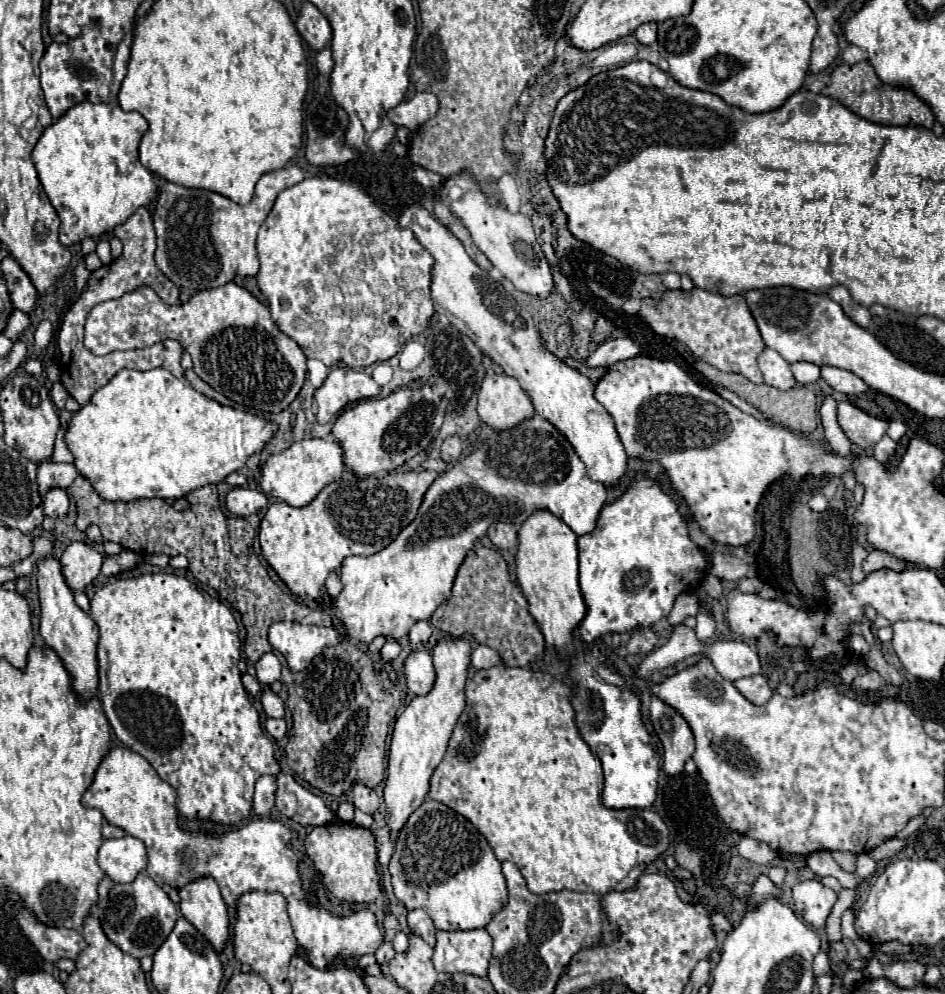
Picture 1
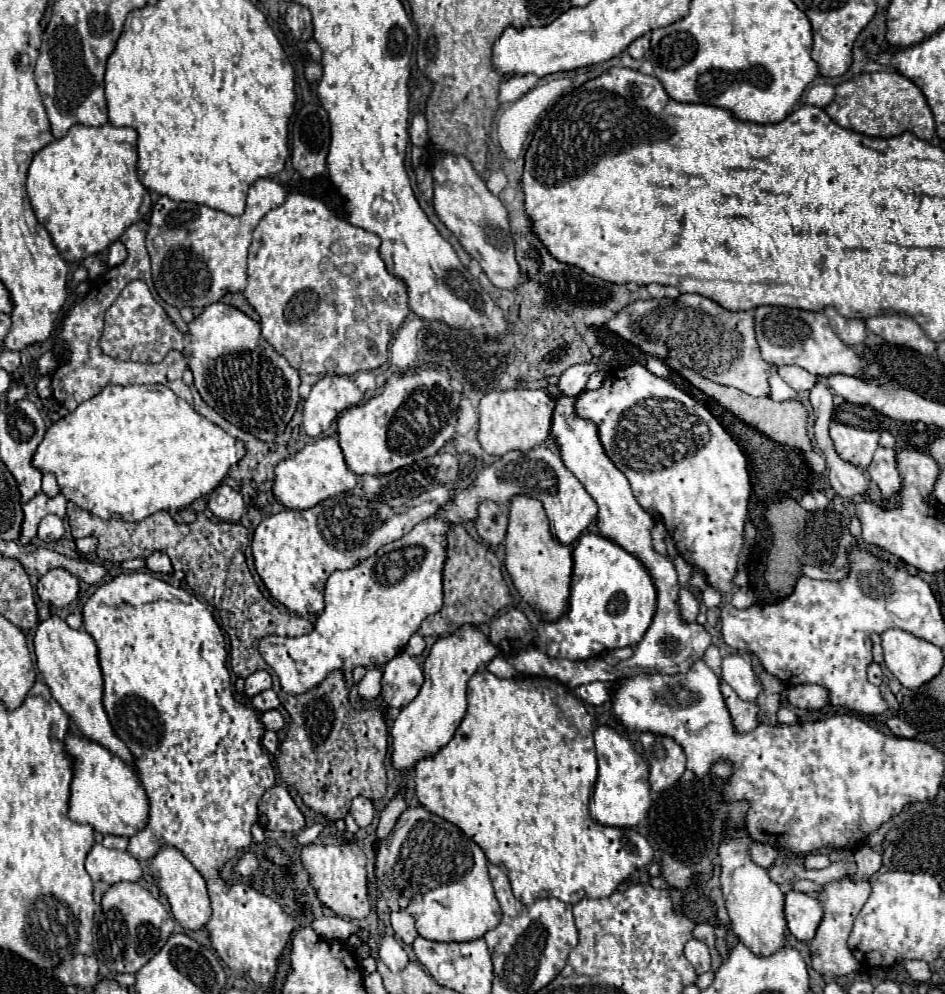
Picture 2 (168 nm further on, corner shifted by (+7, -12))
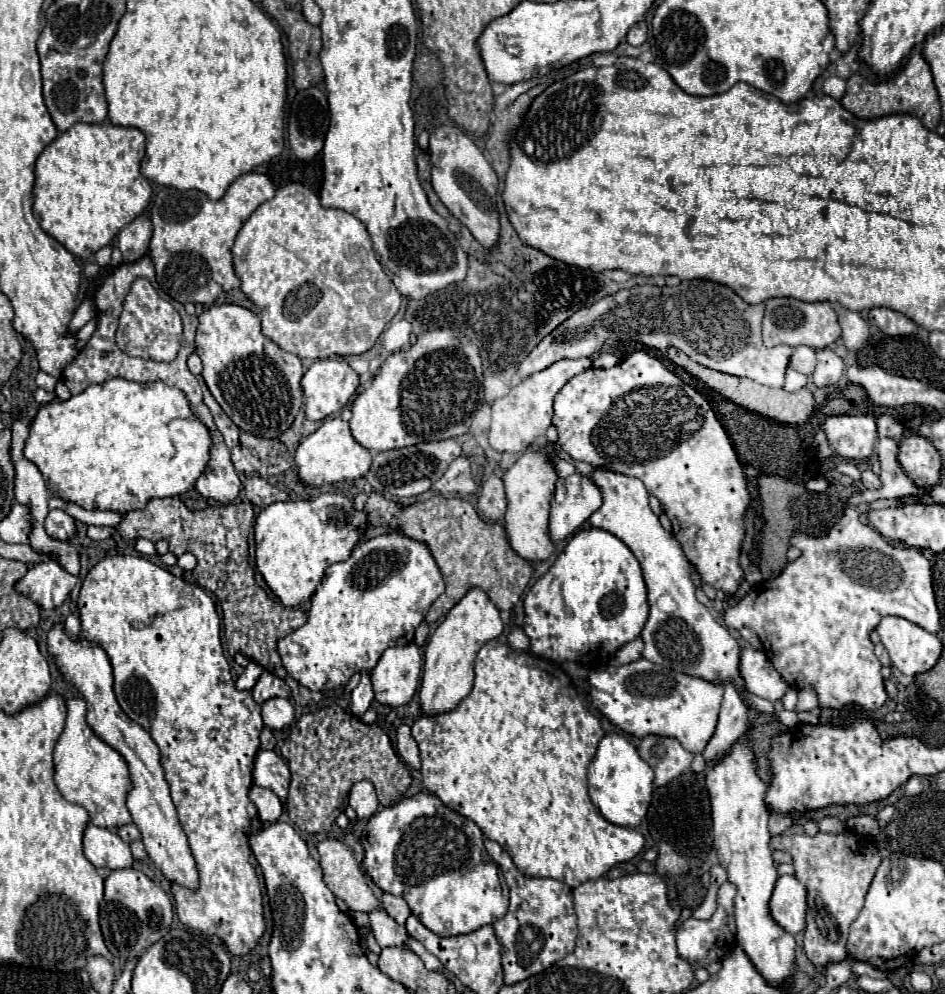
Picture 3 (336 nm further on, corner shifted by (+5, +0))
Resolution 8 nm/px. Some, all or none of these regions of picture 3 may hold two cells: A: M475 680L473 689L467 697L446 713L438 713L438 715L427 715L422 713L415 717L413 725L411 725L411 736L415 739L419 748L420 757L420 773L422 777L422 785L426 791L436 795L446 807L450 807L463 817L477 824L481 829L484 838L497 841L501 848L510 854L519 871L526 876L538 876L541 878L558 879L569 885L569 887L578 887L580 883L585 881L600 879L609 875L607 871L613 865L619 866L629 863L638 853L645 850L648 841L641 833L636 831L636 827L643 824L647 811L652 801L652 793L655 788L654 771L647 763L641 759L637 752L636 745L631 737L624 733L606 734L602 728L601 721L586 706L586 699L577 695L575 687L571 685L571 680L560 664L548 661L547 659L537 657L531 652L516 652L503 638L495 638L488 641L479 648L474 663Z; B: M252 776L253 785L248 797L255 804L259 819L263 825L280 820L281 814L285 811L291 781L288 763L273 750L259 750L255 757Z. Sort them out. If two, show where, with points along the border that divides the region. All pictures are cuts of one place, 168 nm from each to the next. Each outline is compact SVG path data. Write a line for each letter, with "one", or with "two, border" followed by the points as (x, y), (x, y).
A: two, border (605, 733), (588, 763), (588, 797), (610, 822), (634, 828)
B: two, border (253, 784), (268, 788), (284, 805)

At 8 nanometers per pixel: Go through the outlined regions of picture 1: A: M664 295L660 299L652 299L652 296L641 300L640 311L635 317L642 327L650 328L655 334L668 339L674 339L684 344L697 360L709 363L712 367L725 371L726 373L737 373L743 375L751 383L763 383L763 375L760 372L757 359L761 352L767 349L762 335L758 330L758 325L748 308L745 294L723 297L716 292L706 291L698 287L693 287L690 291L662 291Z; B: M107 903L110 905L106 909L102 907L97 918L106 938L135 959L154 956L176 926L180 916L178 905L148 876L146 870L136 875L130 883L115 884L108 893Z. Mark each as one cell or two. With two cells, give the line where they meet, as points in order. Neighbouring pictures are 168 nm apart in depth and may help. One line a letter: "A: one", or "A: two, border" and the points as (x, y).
A: one
B: one

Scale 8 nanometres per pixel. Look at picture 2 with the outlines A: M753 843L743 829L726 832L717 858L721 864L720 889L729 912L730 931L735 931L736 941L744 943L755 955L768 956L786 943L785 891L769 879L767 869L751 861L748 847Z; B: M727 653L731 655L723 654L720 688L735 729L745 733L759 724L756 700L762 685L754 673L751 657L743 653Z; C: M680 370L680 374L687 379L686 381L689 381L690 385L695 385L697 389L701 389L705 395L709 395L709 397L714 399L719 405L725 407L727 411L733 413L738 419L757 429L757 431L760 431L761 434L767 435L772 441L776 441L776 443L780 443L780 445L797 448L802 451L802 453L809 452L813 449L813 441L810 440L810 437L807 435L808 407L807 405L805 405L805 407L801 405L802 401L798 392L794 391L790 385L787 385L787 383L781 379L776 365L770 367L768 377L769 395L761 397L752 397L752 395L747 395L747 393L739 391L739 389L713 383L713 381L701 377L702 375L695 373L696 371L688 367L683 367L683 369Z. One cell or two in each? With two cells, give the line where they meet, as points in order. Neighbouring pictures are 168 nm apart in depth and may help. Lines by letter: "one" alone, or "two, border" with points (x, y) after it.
A: one
B: two, border (721, 683), (725, 682), (728, 684), (745, 700), (755, 701)
C: two, border (767, 396), (776, 401), (799, 399)

